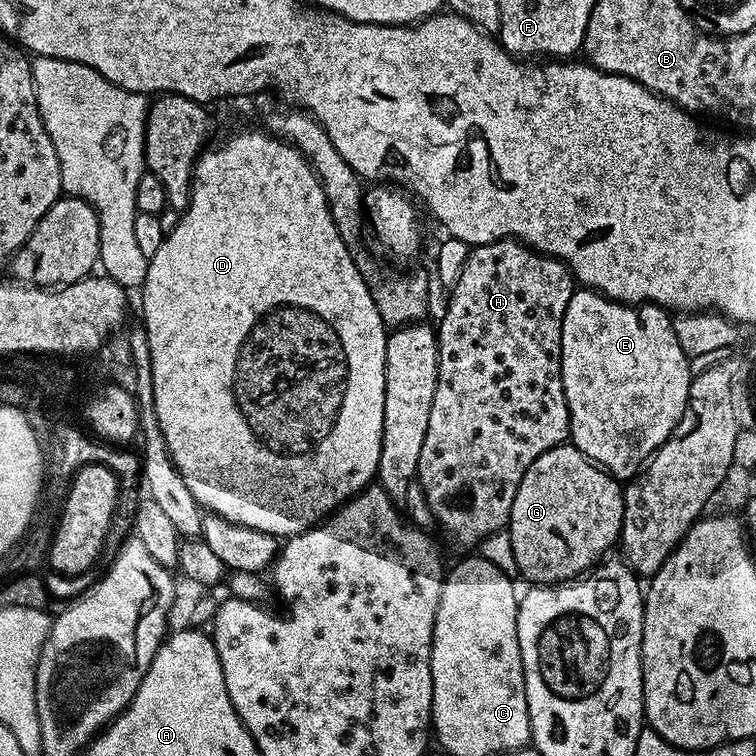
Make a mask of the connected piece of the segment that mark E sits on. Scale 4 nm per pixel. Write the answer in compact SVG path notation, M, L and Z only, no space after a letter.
M591 290L573 291L570 302L566 306L566 314L562 318L562 350L560 351L562 366L562 386L568 403L568 430L571 443L593 464L605 469L609 476L615 476L621 482L627 482L641 471L642 465L657 452L672 436L672 431L682 418L688 405L688 391L692 385L692 372L689 368L689 357L683 352L675 337L673 317L659 304L645 304L637 311L633 305L622 304L619 300L610 300L602 292Z

